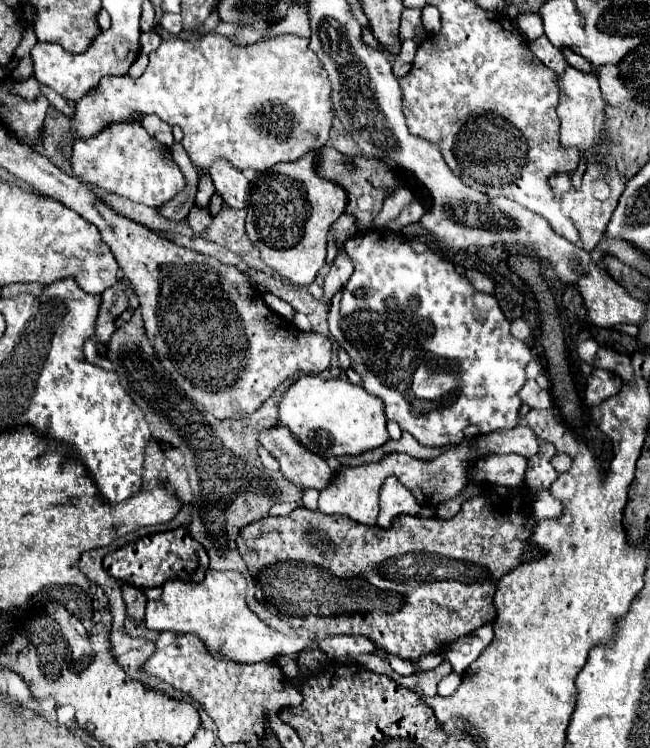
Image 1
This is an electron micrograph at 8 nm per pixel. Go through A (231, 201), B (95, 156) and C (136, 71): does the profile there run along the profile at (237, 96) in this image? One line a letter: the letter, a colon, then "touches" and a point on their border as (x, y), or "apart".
A: touches (228, 162)
B: touches (104, 127)
C: touches (142, 73)

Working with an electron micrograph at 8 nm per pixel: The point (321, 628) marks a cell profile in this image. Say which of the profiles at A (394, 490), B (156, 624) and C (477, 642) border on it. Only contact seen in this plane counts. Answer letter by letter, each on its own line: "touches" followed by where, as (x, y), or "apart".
A: touches (394, 519)
B: touches (310, 633)
C: touches (466, 634)

